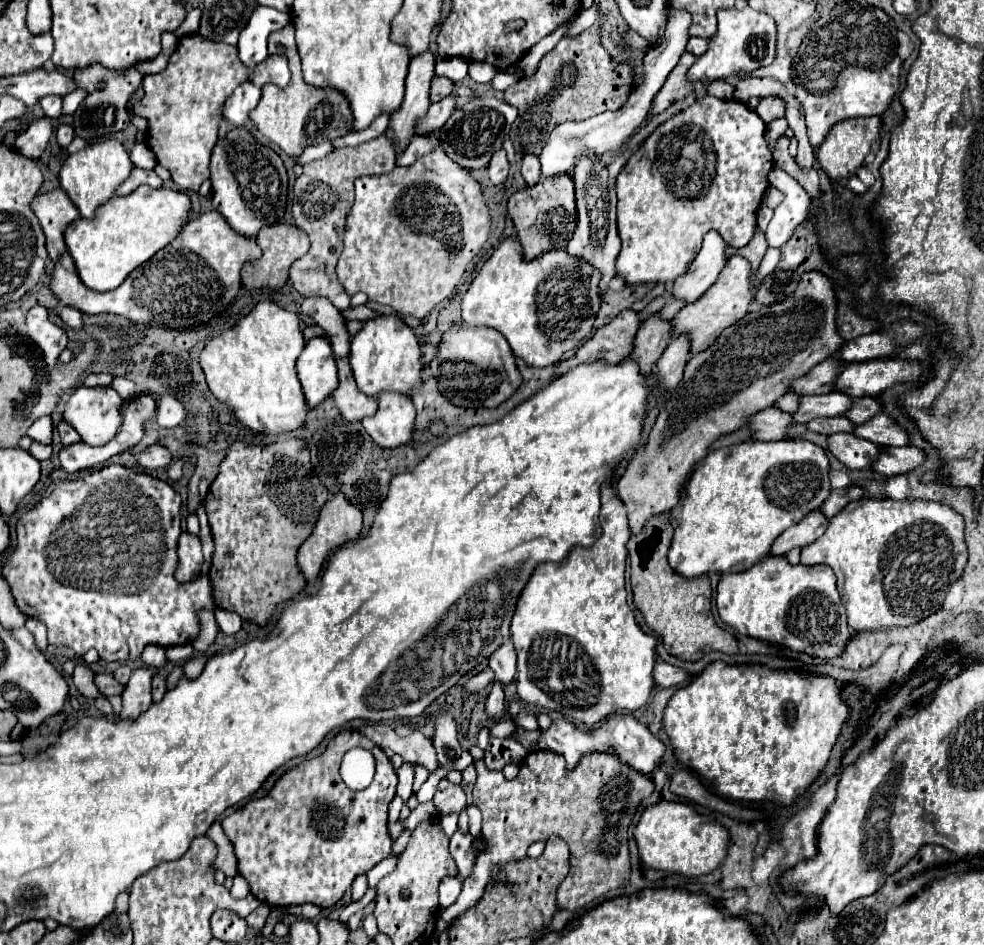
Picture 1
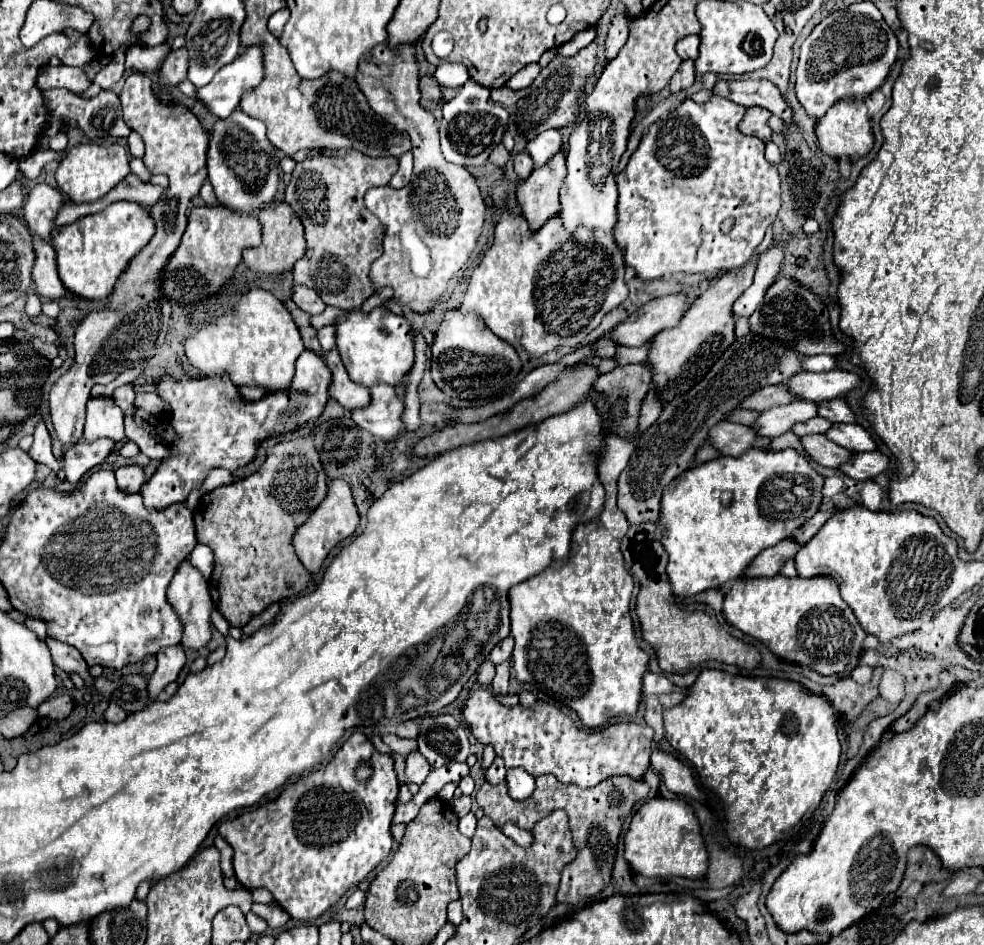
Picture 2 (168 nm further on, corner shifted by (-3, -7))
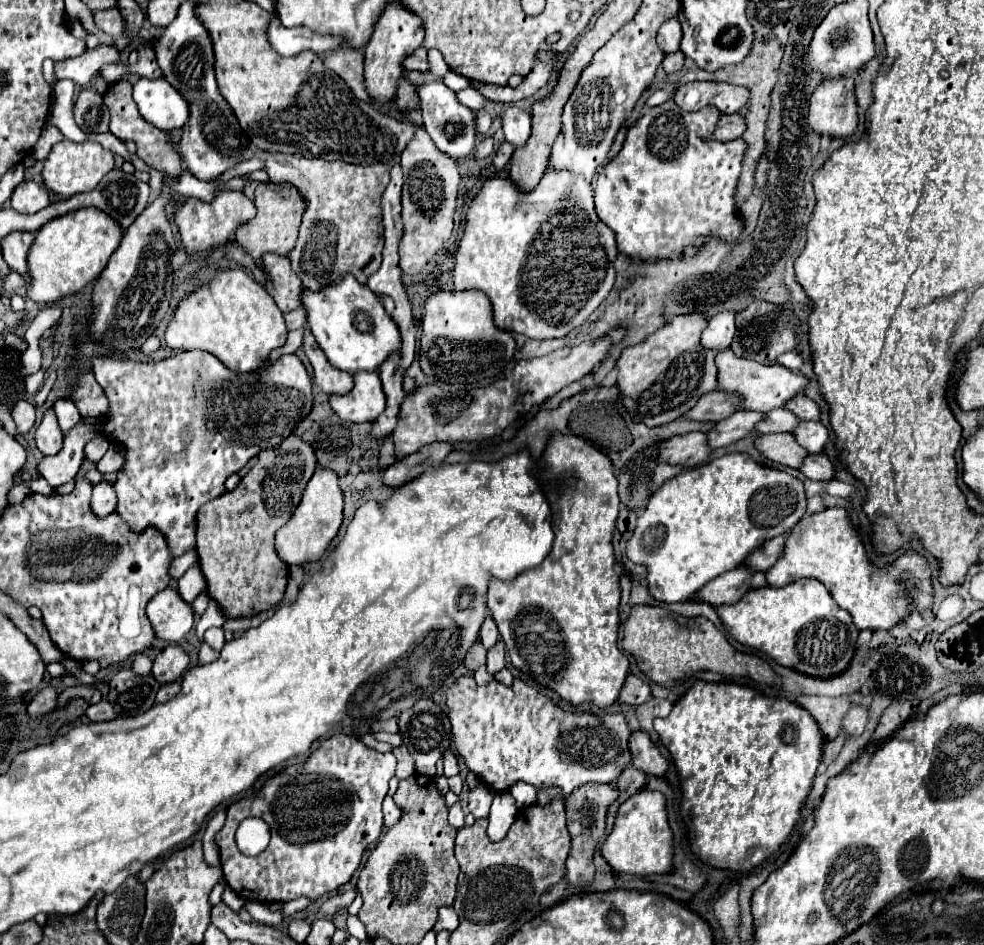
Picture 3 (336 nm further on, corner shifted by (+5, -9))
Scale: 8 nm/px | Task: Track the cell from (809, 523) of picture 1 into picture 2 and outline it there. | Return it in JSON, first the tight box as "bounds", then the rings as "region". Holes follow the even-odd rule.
{"bounds":[743,539,801,579],"region":[[[785,539],[769,549],[765,549],[763,553],[759,553],[743,571],[743,579],[753,579],[753,577],[773,577],[779,573],[779,569],[783,567],[783,563],[787,559],[791,559],[797,553],[797,547],[801,545],[793,545],[793,541]]]}

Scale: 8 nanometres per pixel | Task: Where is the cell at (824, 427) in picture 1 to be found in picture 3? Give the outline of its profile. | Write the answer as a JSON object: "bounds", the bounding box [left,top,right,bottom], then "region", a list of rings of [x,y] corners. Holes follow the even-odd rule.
{"bounds":[757,407,801,433],"region":[[[783,407],[781,409],[775,409],[775,411],[769,411],[767,417],[757,425],[757,431],[759,433],[781,433],[781,431],[795,431],[795,427],[801,423],[801,419],[797,419],[797,415],[793,415],[793,411],[785,411]]]}

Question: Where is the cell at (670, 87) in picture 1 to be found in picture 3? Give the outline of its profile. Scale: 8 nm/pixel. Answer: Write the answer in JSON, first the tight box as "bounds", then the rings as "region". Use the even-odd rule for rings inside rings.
{"bounds":[663,51,685,75],"region":[[[681,51],[669,53],[669,55],[665,55],[665,59],[663,59],[663,69],[665,69],[667,75],[679,73],[679,71],[683,69],[683,65],[685,65],[685,55],[683,55]]]}

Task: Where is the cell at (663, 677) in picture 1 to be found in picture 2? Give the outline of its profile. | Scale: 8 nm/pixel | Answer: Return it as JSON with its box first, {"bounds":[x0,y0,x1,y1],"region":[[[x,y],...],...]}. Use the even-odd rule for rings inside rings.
{"bounds":[643,671,673,695],"region":[[[647,671],[643,675],[643,695],[661,695],[661,693],[671,693],[673,691],[673,683],[665,677],[665,675],[655,675],[651,671]]]}

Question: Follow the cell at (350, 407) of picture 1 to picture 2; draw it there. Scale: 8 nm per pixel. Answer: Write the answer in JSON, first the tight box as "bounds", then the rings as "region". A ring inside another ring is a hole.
{"bounds":[323,349,369,411],"region":[[[331,349],[323,355],[333,379],[331,379],[331,387],[329,387],[329,395],[333,399],[337,399],[345,411],[357,409],[357,407],[365,407],[369,403],[369,389],[363,385],[357,385],[349,379],[349,375],[345,373],[345,367],[341,365],[341,357],[337,353],[337,349]]]}

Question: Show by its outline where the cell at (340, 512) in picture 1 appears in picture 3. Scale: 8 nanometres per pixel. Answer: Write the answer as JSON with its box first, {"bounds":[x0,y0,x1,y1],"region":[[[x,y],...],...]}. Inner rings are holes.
{"bounds":[275,469,343,565],"region":[[[317,469],[307,483],[293,517],[275,533],[275,549],[287,565],[307,565],[321,559],[343,523],[343,493],[335,471]]]}

